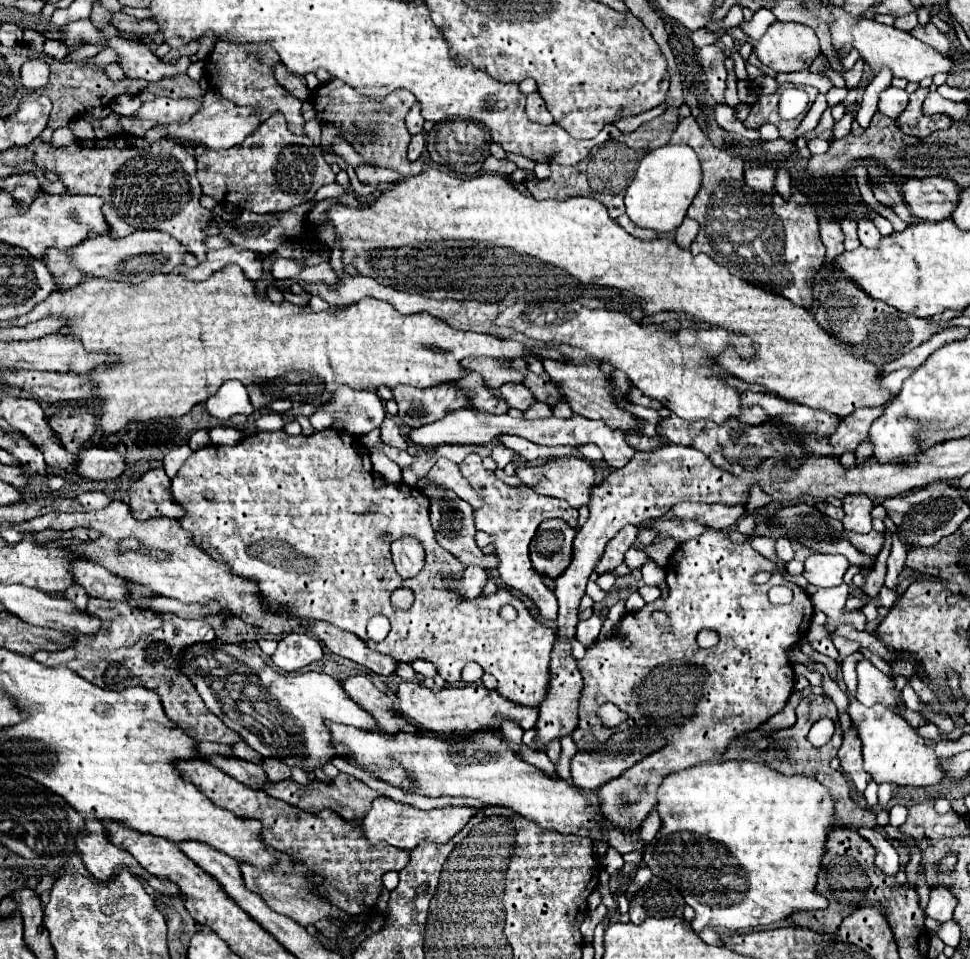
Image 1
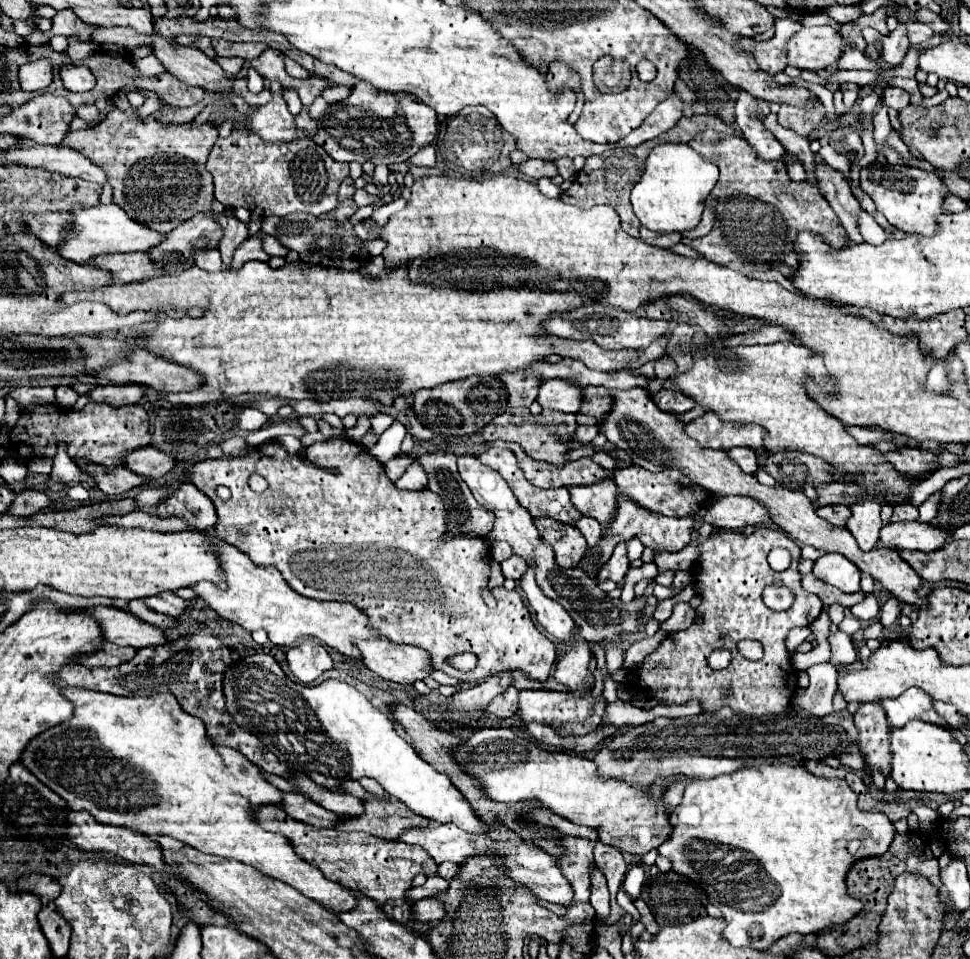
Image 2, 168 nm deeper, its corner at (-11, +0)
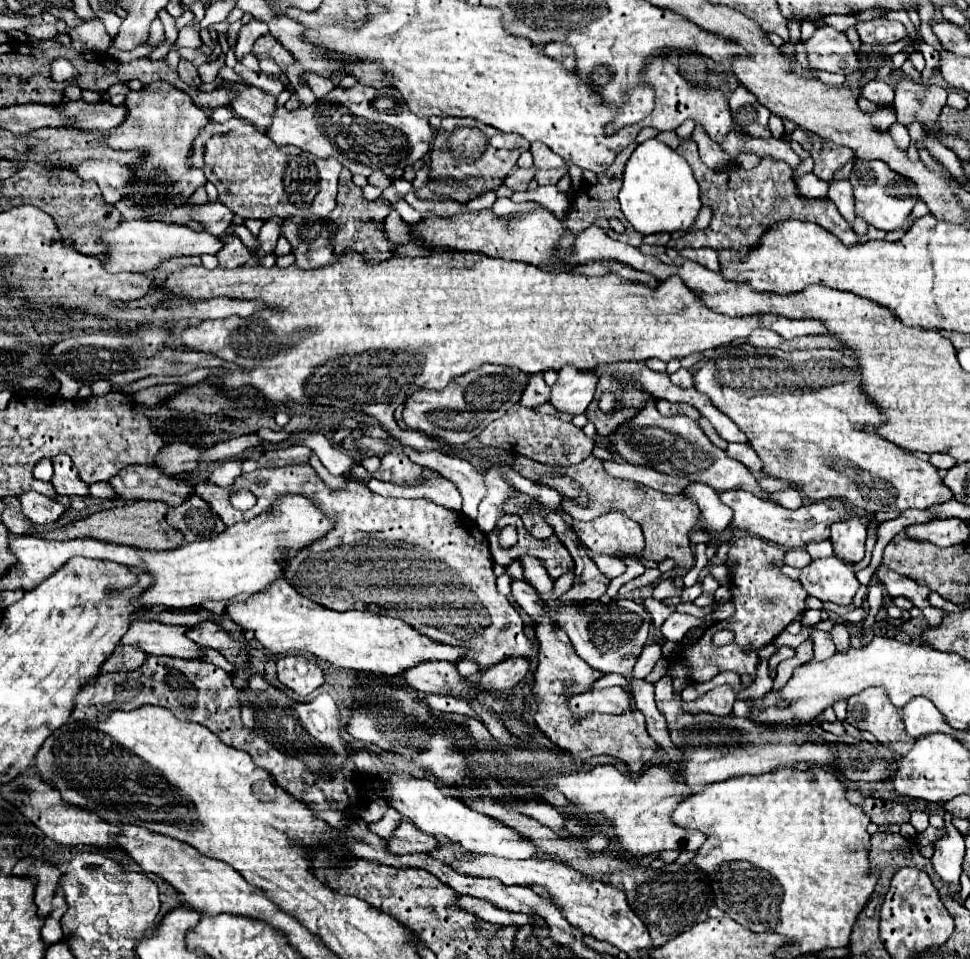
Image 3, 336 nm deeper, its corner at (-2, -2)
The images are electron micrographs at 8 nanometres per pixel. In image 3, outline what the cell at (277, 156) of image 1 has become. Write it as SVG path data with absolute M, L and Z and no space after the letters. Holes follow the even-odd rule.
M234 117L226 123L208 121L194 141L192 165L200 167L218 189L218 199L242 219L270 219L316 215L326 217L336 207L336 187L342 165L336 159L318 159L298 147L274 145L266 133Z

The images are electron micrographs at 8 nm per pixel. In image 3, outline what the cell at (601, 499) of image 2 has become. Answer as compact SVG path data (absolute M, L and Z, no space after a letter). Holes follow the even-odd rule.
M608 511L592 521L572 521L580 541L594 553L624 557L624 553L640 551L644 545L642 529L630 517Z

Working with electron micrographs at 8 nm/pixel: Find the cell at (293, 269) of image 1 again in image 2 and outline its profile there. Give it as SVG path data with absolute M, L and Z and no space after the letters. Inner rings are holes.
M263 235L263 249L269 251L269 255L279 255L279 257L285 257L289 253L289 249L285 245L281 245L275 237L271 235Z

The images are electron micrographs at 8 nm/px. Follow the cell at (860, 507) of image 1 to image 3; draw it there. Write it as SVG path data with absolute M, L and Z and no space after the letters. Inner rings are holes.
M848 515L832 525L830 541L834 543L834 553L846 563L858 563L864 557L866 535L868 525L862 523L858 515Z

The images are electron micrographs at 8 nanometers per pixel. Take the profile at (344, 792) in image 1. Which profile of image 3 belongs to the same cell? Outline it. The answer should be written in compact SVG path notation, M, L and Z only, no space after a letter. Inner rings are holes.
M406 819L394 829L392 837L386 839L386 847L390 853L404 855L404 853L426 853L438 847L438 841L432 835L422 833L418 827L408 823Z

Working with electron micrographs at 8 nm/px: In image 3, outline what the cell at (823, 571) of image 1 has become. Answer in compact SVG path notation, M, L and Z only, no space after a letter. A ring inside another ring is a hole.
M834 555L816 559L806 569L802 569L800 583L808 595L820 601L832 601L836 605L852 603L854 593L860 587L852 567Z

